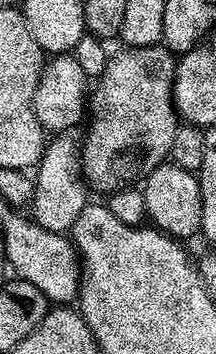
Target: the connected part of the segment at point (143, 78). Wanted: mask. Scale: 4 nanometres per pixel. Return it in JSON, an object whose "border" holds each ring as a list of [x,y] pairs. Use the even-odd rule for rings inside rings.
{"border":[[[164,44],[156,46],[134,46],[132,48],[121,48],[118,54],[114,53],[109,59],[107,68],[102,72],[100,78],[96,79],[95,85],[91,90],[91,97],[87,102],[87,126],[89,122],[89,131],[85,134],[85,146],[80,147],[79,161],[81,163],[81,173],[84,181],[90,187],[93,186],[97,190],[105,190],[104,192],[112,192],[122,190],[124,186],[131,186],[140,183],[150,174],[150,172],[162,162],[169,158],[169,149],[171,148],[171,140],[175,140],[175,132],[179,125],[179,111],[175,105],[174,83],[177,76],[178,59],[172,50]]]}

